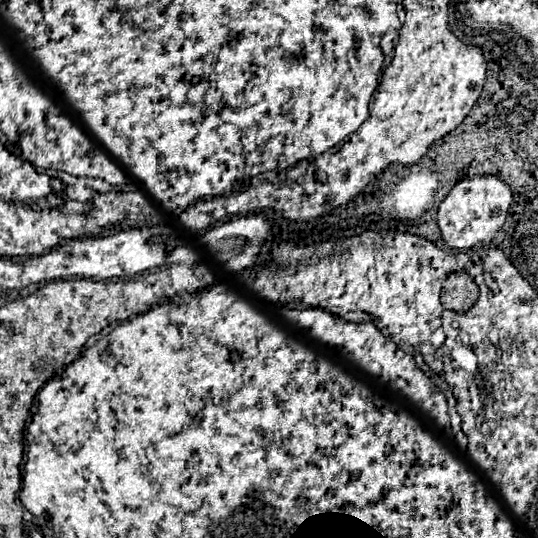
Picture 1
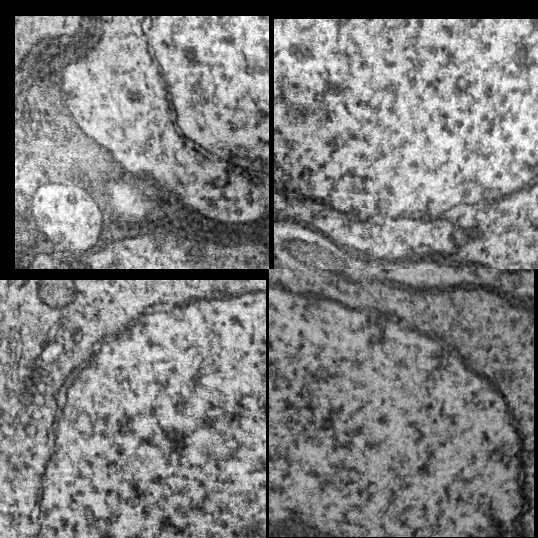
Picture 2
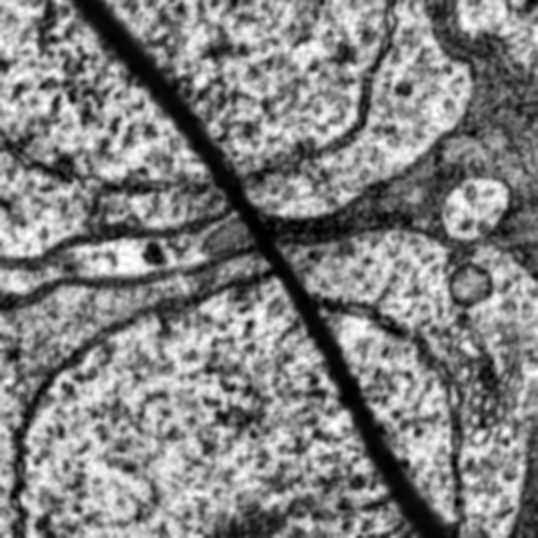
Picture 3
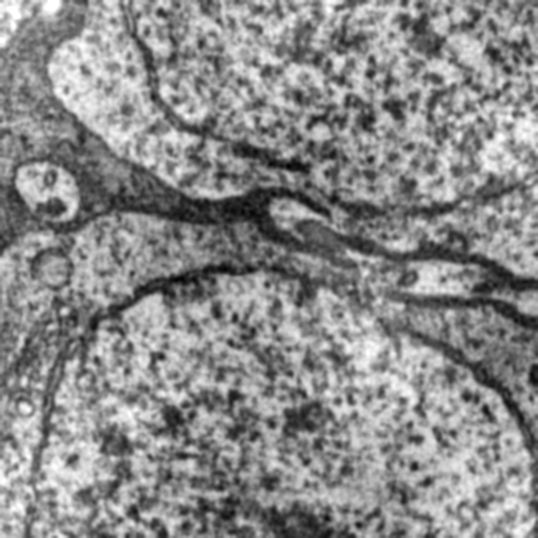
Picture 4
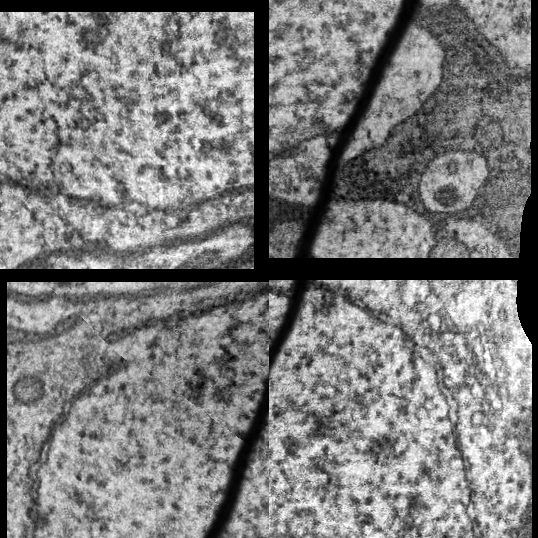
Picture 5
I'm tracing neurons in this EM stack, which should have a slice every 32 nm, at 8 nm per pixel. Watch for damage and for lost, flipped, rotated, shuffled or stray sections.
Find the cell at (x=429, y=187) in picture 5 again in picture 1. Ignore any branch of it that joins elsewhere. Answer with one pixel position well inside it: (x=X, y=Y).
(x=476, y=208)

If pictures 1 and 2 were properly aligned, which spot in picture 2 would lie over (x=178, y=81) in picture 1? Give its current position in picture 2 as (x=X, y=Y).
(x=351, y=88)

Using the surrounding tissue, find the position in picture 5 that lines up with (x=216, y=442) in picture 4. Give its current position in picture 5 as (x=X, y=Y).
(x=278, y=449)

